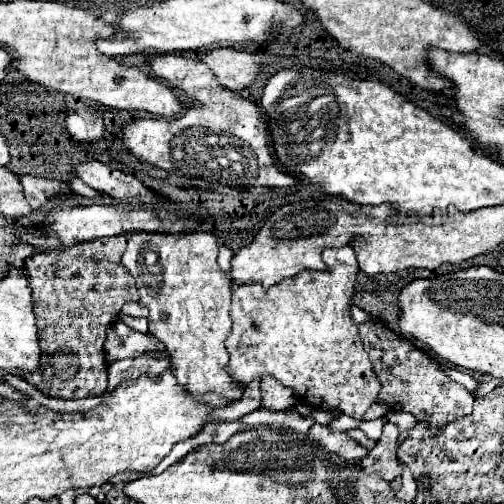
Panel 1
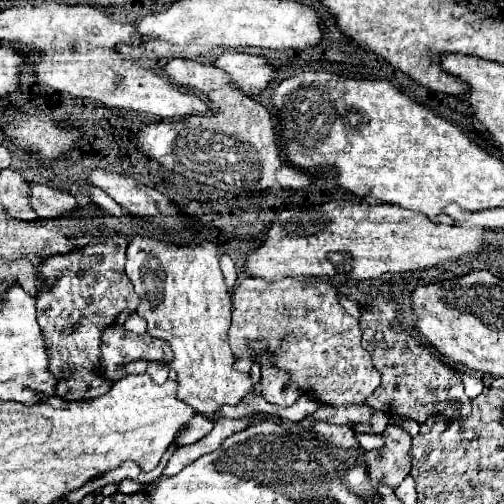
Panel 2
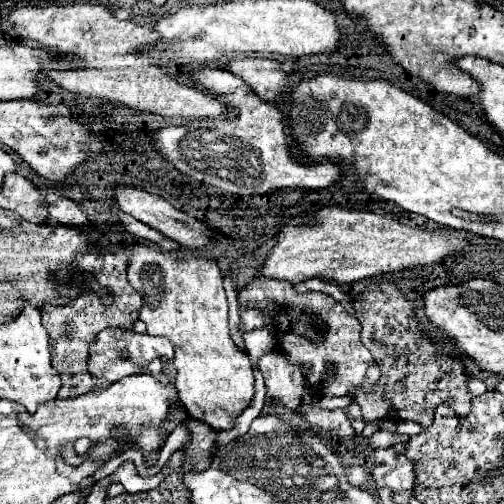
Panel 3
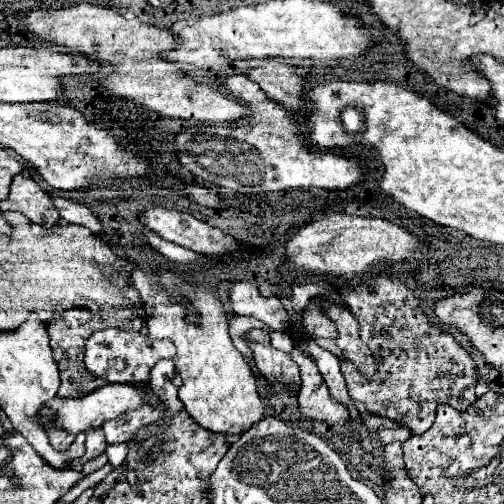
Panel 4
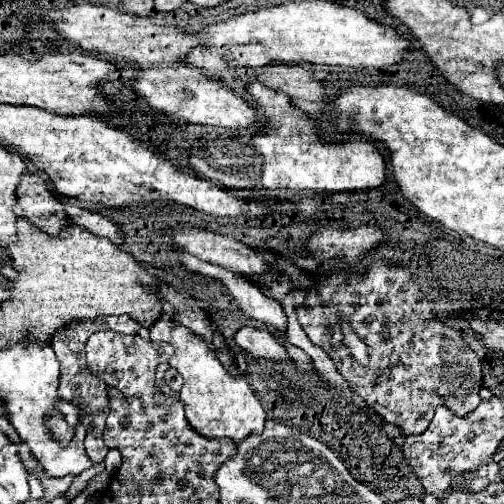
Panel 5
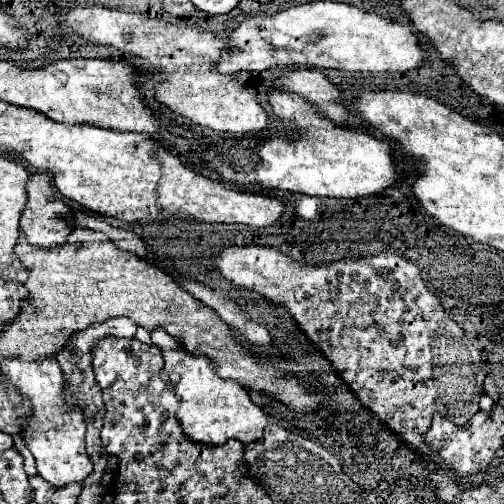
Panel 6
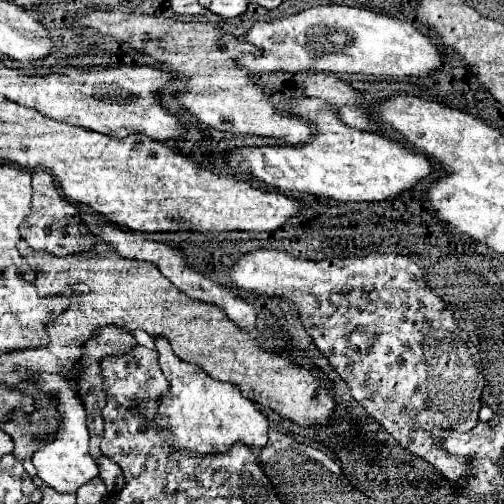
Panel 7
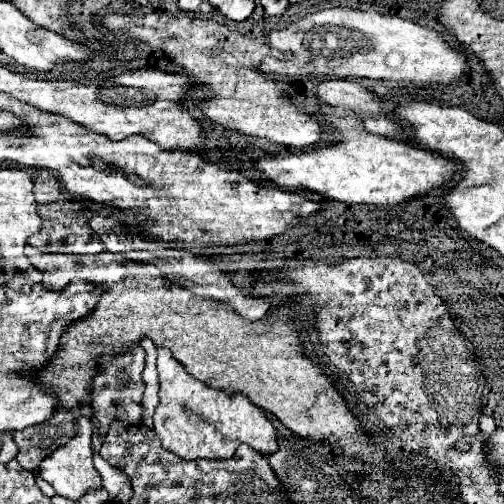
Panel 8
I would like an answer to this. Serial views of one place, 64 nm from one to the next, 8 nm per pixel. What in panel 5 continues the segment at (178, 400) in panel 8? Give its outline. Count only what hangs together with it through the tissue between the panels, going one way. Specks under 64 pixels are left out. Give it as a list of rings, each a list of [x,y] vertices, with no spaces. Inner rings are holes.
[[[164,302],[164,312],[160,320],[150,328],[150,340],[166,342],[174,346],[174,354],[170,356],[168,364],[170,368],[176,368],[184,384],[180,388],[180,400],[184,402],[186,420],[204,438],[232,438],[232,440],[244,440],[250,434],[260,434],[264,430],[266,412],[258,400],[258,396],[252,392],[248,380],[244,374],[238,374],[236,378],[230,376],[230,372],[216,360],[210,348],[206,348],[204,340],[200,336],[190,334],[184,326],[176,324],[172,320],[174,312]]]

